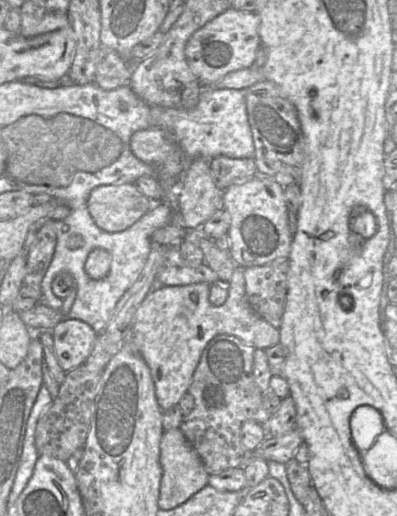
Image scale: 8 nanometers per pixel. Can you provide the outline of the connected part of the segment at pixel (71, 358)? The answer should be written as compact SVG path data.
M67 317L58 322L50 333L55 356L66 372L86 362L99 334L89 324Z

